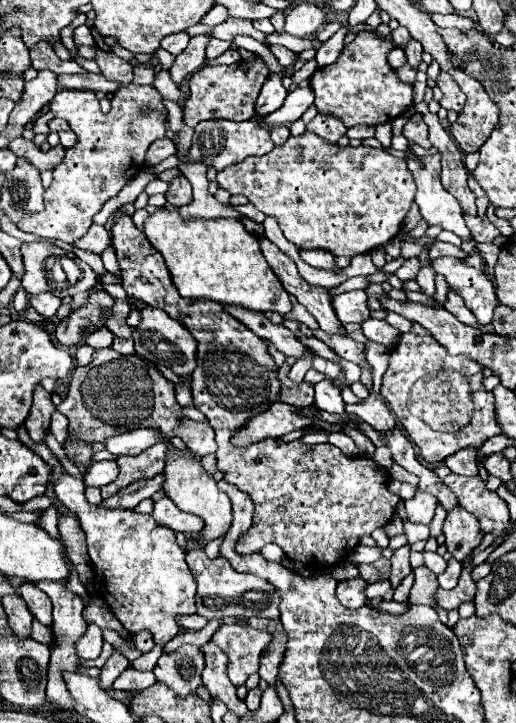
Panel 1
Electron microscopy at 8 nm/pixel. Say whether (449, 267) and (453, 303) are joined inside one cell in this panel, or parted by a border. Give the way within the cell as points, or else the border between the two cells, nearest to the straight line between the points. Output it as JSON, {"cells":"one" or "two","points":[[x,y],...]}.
{"cells":"two","points":[[448,287],[453,288],[455,292],[461,295],[465,306],[475,315],[479,324],[483,326],[491,325]]}

